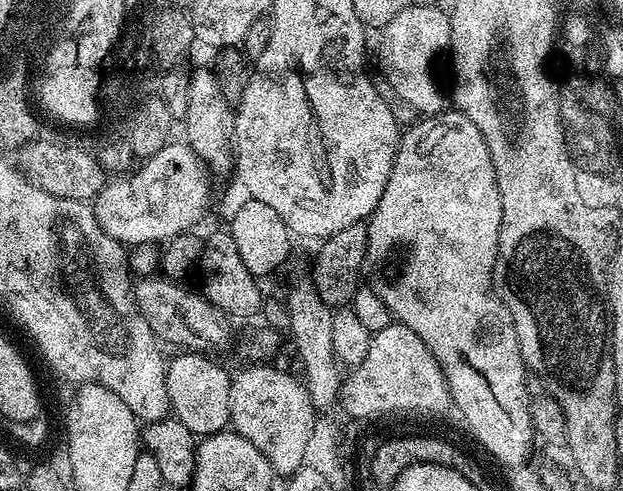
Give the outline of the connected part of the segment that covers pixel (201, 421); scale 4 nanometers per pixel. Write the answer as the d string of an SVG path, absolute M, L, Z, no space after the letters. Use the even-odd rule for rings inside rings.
M178 353L175 359L169 360L166 369L166 380L168 381L168 397L170 398L170 410L173 418L180 422L195 437L214 435L218 431L225 431L231 426L230 422L230 381L231 372L226 372L220 364L206 353Z

